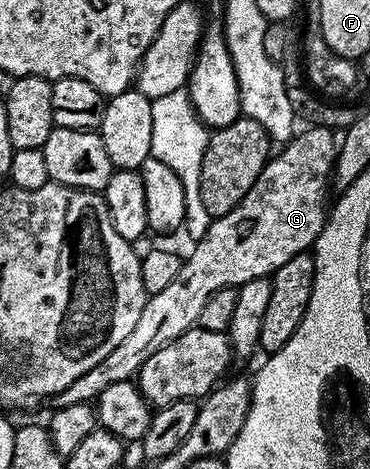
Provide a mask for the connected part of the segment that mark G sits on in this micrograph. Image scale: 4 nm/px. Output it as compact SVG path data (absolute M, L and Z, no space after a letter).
M309 125L308 130L301 132L297 138L292 138L284 147L281 148L280 154L273 153L267 164L262 168L258 180L242 196L242 200L226 216L213 218L208 223L208 230L201 238L195 239L192 251L181 261L178 276L167 288L162 288L162 292L151 295L148 302L142 308L142 316L138 316L138 324L134 324L134 329L130 331L130 336L110 352L110 356L105 356L100 363L94 364L90 372L78 376L74 384L66 387L61 394L54 394L50 399L52 410L61 410L70 408L74 404L83 402L92 404L99 398L110 384L118 384L135 379L140 373L142 364L158 352L158 348L166 348L170 340L178 340L186 331L193 329L200 321L202 307L206 300L218 288L227 286L240 287L255 278L267 278L276 273L286 260L292 259L293 256L311 251L316 244L316 238L322 232L324 223L328 220L330 213L330 198L328 202L328 190L332 186L332 170L336 166L336 152L338 149L338 138L329 127Z

